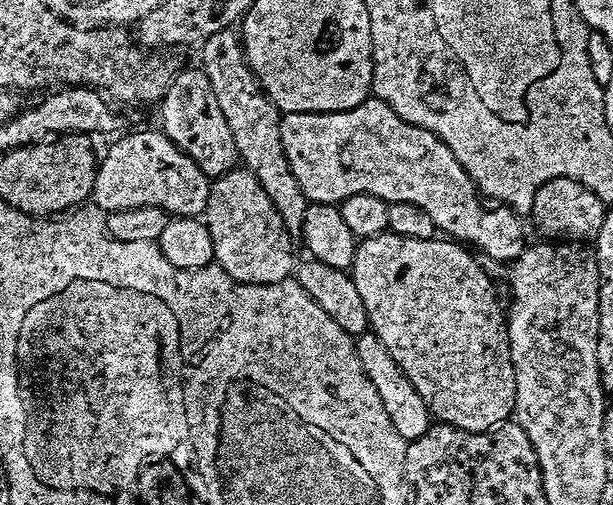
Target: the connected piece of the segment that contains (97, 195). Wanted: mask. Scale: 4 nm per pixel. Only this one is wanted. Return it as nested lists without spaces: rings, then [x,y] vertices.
[[[154,130],[135,131],[132,135],[124,134],[119,137],[124,139],[116,138],[114,140],[116,143],[104,155],[102,152],[95,169],[90,202],[104,213],[156,207],[158,211],[165,211],[171,217],[194,219],[202,216],[207,210],[212,180],[208,179],[205,173],[201,173],[201,169],[197,169],[195,162],[181,149],[177,149],[173,141],[166,139],[162,130]]]

